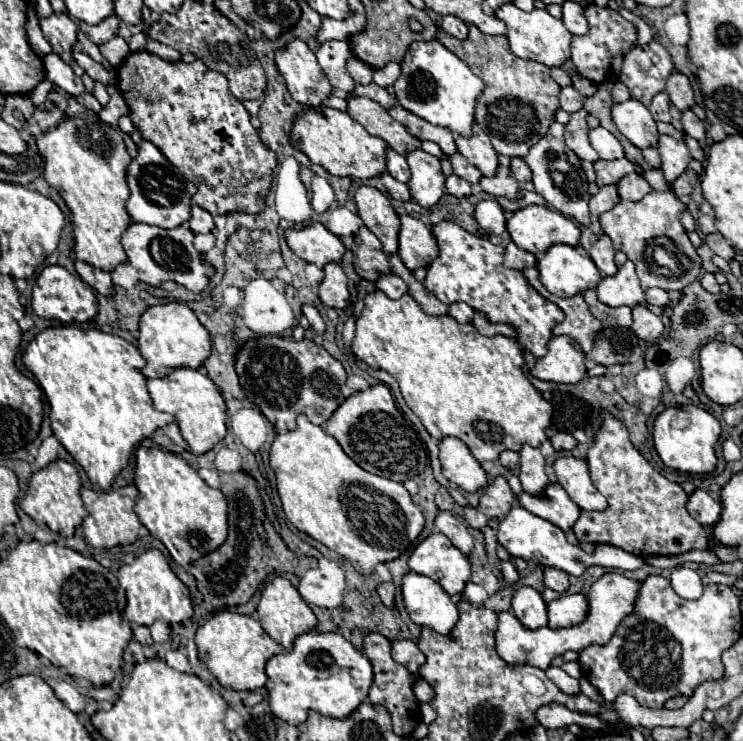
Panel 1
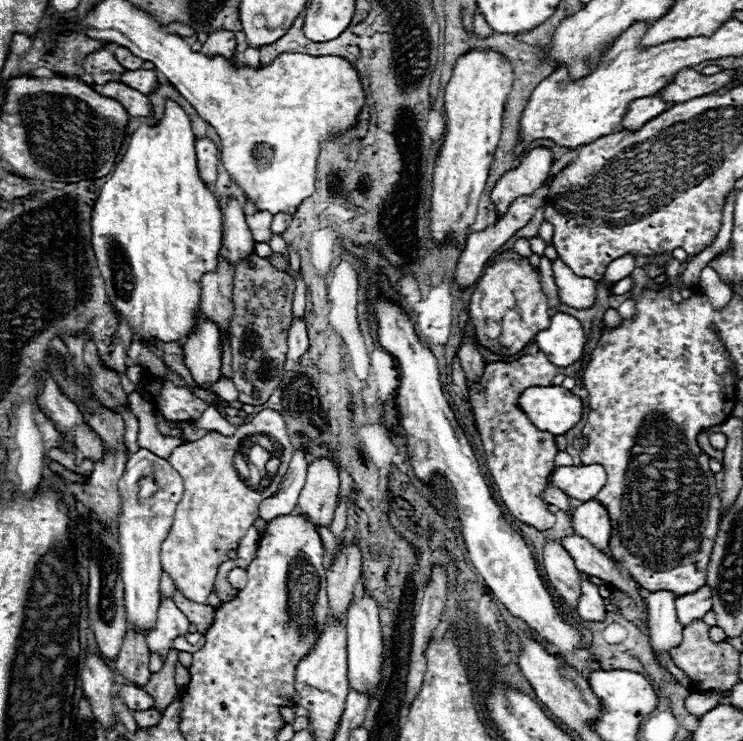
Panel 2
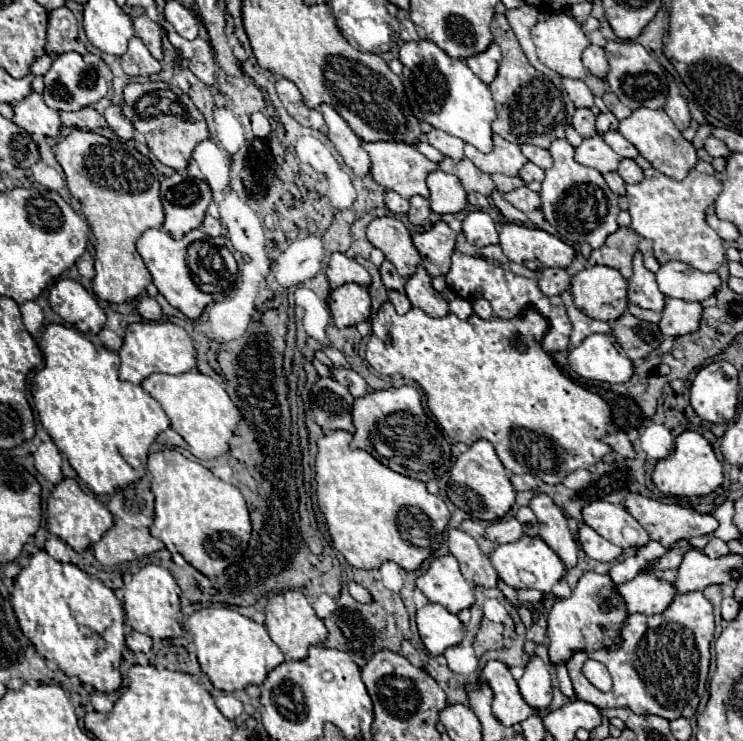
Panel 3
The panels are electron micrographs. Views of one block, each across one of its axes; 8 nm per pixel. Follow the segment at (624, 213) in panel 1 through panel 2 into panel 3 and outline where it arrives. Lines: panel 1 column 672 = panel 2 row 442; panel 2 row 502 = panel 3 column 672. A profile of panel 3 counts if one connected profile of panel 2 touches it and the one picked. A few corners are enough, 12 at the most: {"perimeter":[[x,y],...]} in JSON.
{"perimeter":[[648,168],[626,186],[632,230],[660,264],[702,272],[724,262],[706,208],[716,176],[684,180]]}

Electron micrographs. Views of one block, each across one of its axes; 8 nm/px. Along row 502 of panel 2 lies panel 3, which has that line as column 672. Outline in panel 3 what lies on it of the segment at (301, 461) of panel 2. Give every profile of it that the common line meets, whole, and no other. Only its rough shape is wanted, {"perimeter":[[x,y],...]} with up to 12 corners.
{"perimeter":[[684,262],[660,266],[656,282],[670,298],[702,302],[718,290],[716,272]]}

